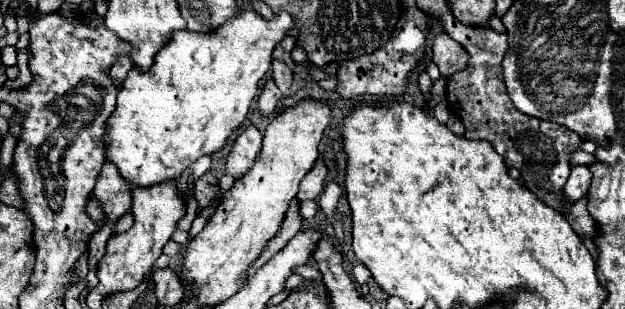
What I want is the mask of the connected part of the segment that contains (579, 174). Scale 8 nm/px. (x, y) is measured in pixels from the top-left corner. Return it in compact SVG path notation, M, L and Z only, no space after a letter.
M584 164L574 166L570 172L570 178L564 186L564 196L568 200L580 200L582 196L586 196L590 182L592 182L592 172Z

